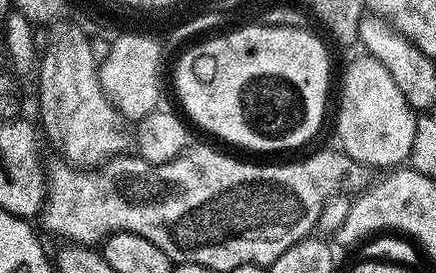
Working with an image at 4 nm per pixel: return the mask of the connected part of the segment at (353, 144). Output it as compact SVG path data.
M360 54L343 72L343 93L339 96L339 144L338 147L353 158L356 164L368 169L394 169L408 159L413 150L414 128L417 119L416 109L409 106L405 94L397 90L389 70L373 57Z

